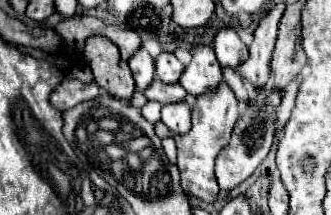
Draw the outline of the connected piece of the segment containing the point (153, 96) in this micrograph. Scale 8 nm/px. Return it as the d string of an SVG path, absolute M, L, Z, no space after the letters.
M154 79L148 85L148 91L144 91L146 99L150 101L158 101L158 103L176 103L176 101L184 101L186 99L186 91L180 87L180 83L160 83L160 79Z

